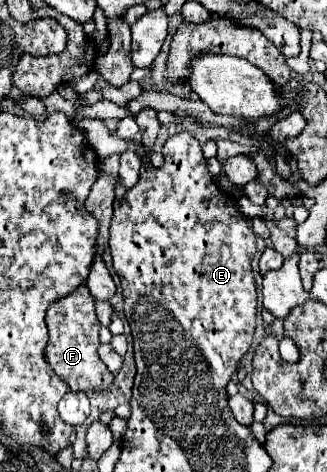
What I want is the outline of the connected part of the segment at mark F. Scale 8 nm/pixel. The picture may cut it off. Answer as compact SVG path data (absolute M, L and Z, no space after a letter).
M86 284L78 286L68 296L58 298L48 308L46 324L48 324L48 334L50 334L50 340L46 346L46 362L60 376L60 380L66 382L72 392L84 392L84 394L106 392L112 386L114 376L98 358L100 322L94 310L94 298L90 298Z

